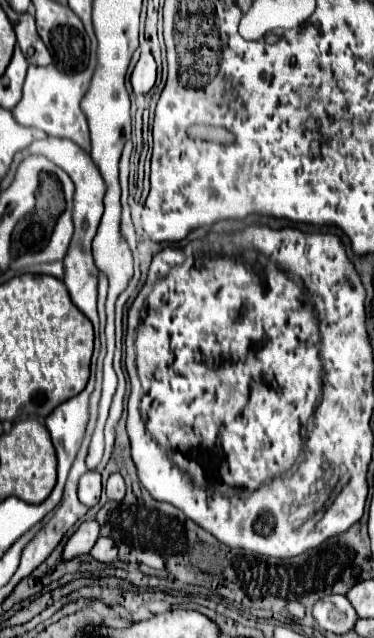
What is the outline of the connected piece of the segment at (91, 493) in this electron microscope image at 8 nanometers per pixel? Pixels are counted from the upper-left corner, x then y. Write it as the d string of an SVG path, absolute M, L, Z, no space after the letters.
M86 472L82 478L80 478L80 486L78 486L78 496L80 496L80 502L86 504L88 508L98 504L100 500L100 492L102 492L102 482L100 482L100 474L98 472Z

